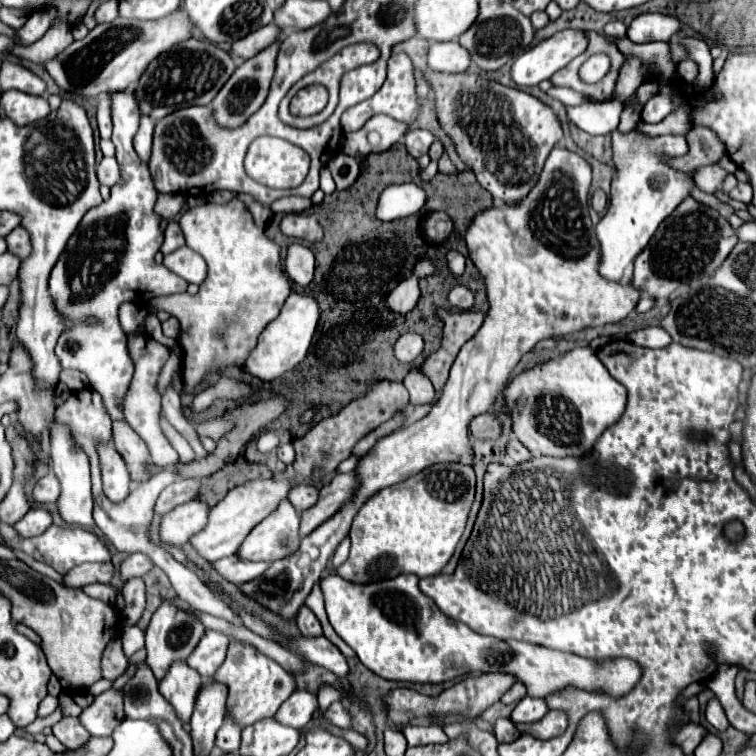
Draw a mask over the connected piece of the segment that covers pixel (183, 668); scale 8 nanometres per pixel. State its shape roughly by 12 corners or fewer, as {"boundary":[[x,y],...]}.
{"boundary":[[174,663],[158,685],[178,719],[188,723],[202,677]]}

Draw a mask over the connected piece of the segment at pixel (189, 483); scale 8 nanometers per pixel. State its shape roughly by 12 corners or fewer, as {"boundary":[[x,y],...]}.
{"boundary":[[178,479],[160,493],[154,513],[164,515],[194,499],[198,479]]}

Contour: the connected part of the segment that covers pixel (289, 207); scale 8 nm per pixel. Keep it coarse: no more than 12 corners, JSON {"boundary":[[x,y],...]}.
{"boundary":[[282,197],[270,205],[274,213],[302,213],[312,207],[304,197]]}

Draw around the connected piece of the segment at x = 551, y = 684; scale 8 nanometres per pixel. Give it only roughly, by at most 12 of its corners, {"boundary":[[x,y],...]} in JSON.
{"boundary":[[416,575],[322,577],[334,631],[376,675],[508,673],[530,697],[626,695],[630,659],[498,641],[452,621]]}

